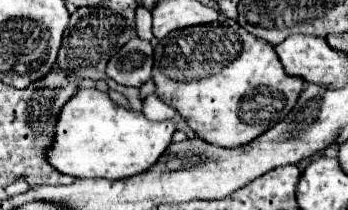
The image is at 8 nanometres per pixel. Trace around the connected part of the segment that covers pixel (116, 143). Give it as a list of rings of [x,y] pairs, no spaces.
[[[80,89],[60,111],[56,141],[48,151],[48,161],[72,177],[122,179],[138,175],[156,163],[164,147],[172,143],[176,123],[172,119],[150,121],[142,111],[114,103],[104,91]]]

